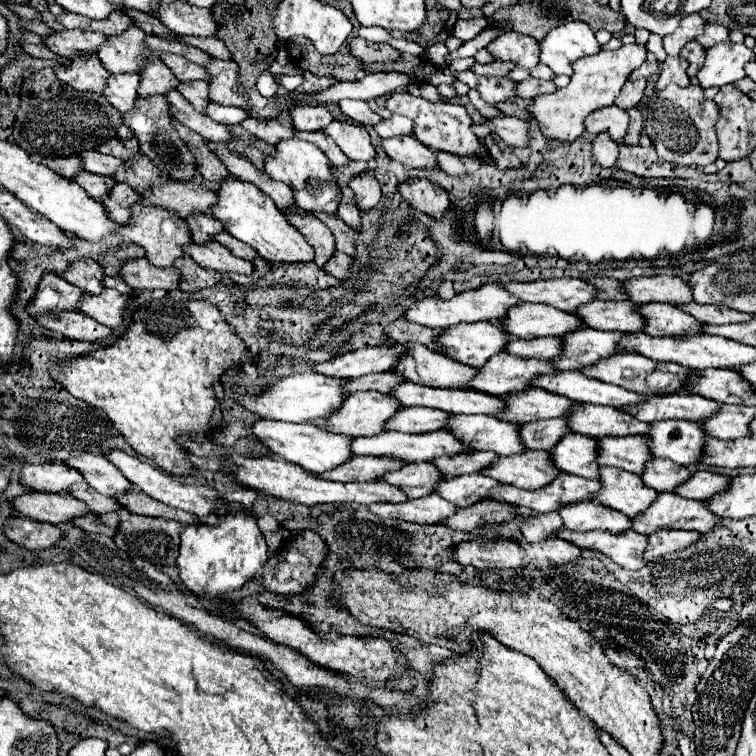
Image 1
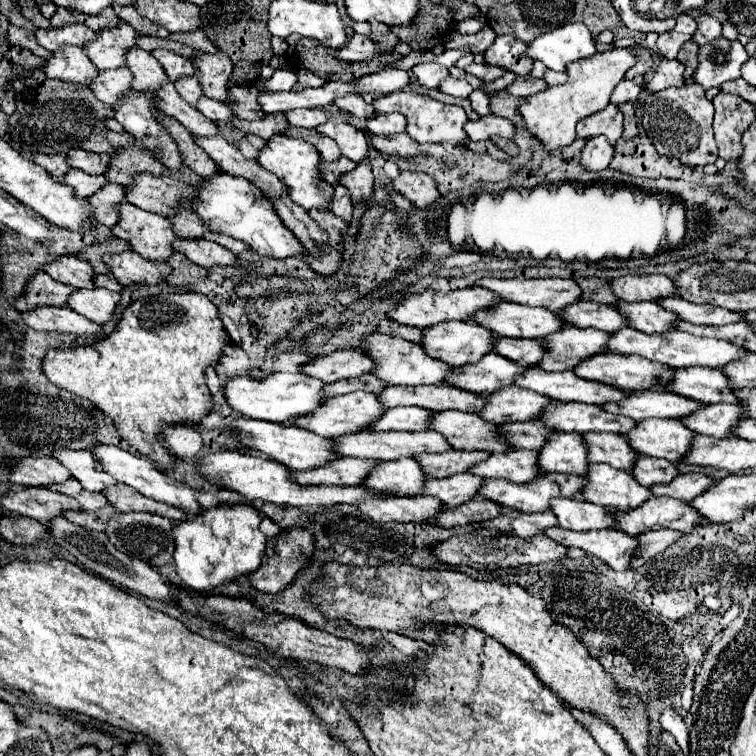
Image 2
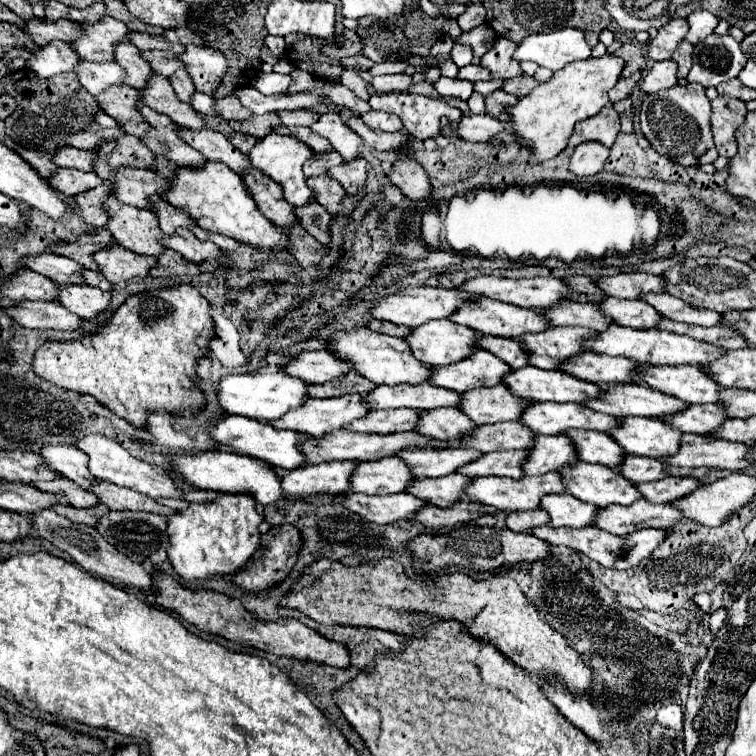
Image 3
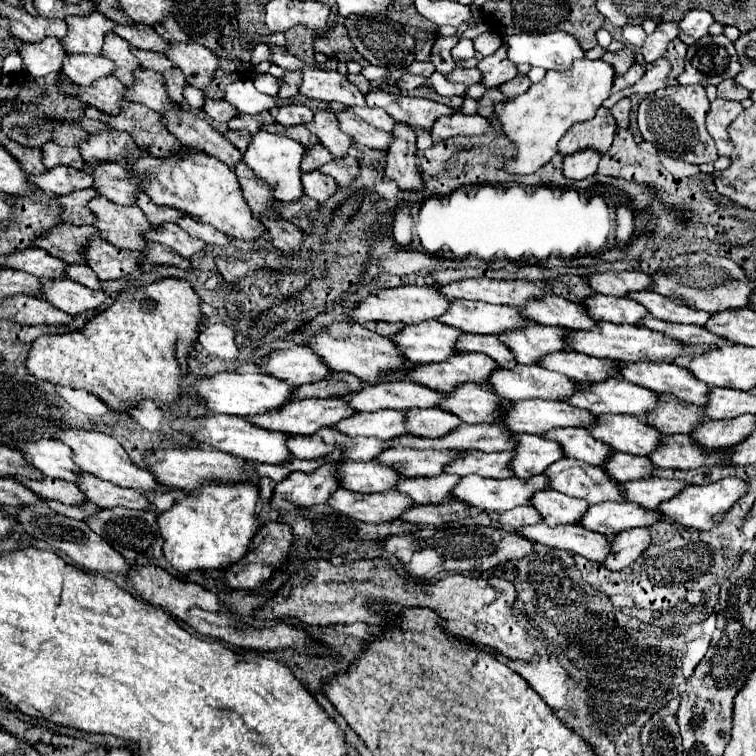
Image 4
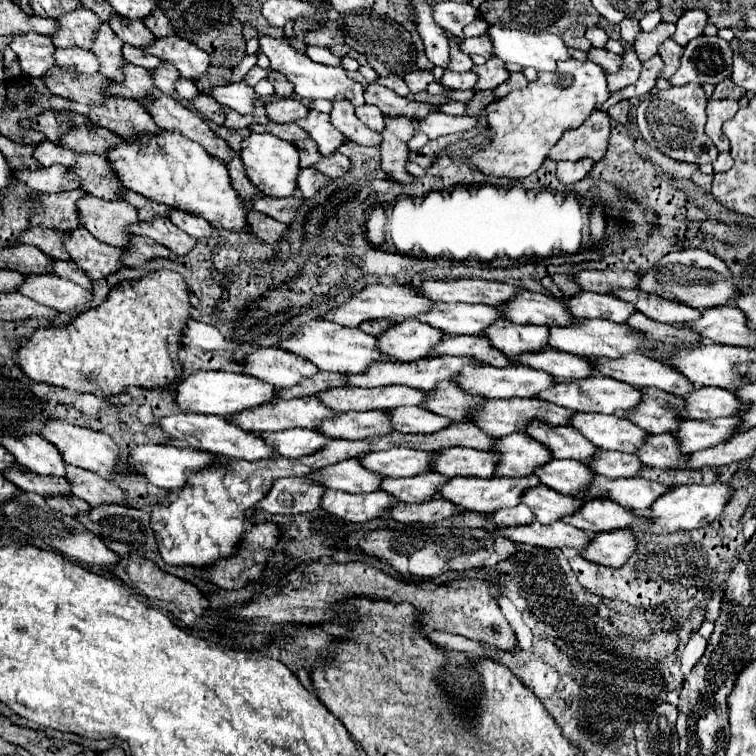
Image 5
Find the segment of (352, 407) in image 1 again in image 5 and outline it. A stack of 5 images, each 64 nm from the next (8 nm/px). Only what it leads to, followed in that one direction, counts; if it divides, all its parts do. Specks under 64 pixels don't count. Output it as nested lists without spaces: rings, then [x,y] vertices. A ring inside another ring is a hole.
[[[292,398],[292,400],[274,400],[262,404],[260,408],[248,408],[248,412],[238,412],[228,418],[232,424],[246,432],[262,432],[262,430],[286,430],[286,428],[310,428],[328,418],[336,416],[336,412],[324,408],[312,398]]]

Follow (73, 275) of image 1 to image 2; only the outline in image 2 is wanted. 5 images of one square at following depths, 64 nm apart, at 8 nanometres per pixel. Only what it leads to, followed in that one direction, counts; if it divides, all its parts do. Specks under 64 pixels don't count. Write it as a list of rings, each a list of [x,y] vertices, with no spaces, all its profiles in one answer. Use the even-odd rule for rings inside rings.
[[[60,256],[52,260],[50,264],[44,264],[44,272],[52,276],[54,280],[68,284],[72,288],[92,288],[94,282],[94,270],[86,260],[80,260],[76,256]]]

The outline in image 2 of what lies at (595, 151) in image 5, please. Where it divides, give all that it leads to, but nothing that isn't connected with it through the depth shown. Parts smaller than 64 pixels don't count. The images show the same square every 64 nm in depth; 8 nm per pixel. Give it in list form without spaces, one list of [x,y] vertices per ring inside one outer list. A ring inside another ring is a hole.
[[[608,104],[604,110],[580,120],[580,124],[576,124],[576,138],[594,138],[594,136],[606,136],[606,140],[614,146],[616,140],[622,136],[622,112],[614,106]]]

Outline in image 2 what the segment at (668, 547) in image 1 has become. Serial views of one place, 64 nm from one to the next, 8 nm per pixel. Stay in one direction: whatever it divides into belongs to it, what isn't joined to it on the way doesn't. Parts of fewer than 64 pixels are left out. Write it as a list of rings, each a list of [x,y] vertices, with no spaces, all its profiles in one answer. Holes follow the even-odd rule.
[[[668,528],[660,530],[648,530],[636,536],[638,540],[638,550],[630,562],[630,568],[640,568],[646,560],[652,560],[658,552],[666,550],[672,542],[676,542],[682,536],[682,532],[672,532]]]

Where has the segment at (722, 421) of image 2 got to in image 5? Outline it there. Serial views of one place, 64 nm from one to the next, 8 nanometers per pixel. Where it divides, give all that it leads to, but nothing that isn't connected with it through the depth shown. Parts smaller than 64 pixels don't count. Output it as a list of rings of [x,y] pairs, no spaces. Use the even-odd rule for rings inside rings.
[[[640,388],[640,394],[642,394],[640,404],[624,412],[624,418],[634,422],[648,434],[674,432],[680,418],[676,418],[676,414],[670,408],[666,408],[668,400],[672,400],[672,394],[660,392],[656,388]]]

